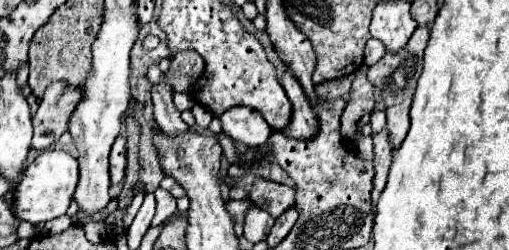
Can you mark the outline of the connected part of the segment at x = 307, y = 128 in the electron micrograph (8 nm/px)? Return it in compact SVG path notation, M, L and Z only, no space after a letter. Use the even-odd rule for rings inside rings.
M285 65L281 85L283 85L285 93L289 95L289 101L293 103L293 117L291 117L291 123L285 129L285 133L289 137L297 137L297 139L311 139L317 133L315 109L313 109L311 101L307 99L303 87L297 85L297 77L289 69L289 65Z

